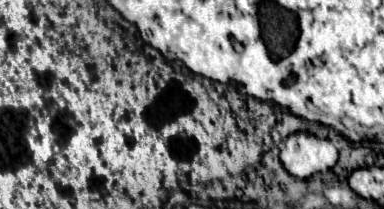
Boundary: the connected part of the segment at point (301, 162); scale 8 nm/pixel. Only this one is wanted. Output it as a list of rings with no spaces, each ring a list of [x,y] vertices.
[[[296,131],[286,137],[284,149],[280,149],[280,161],[292,175],[308,179],[314,173],[330,169],[338,161],[338,149],[328,137]]]

